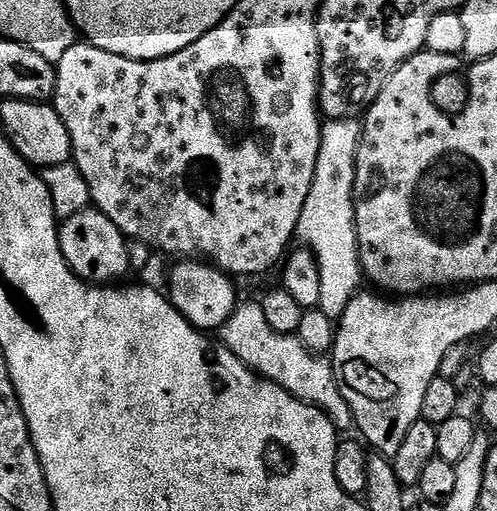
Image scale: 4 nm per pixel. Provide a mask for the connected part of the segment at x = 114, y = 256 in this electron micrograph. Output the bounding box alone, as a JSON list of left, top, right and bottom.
[59,207,129,287]

